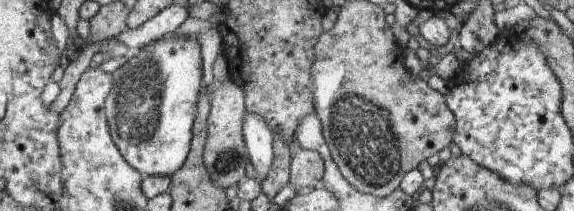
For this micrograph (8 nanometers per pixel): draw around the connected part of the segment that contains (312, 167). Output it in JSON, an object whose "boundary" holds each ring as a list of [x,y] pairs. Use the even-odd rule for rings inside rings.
{"boundary":[[[301,148],[292,157],[290,186],[297,193],[317,190],[325,171],[325,161],[319,151]]]}

